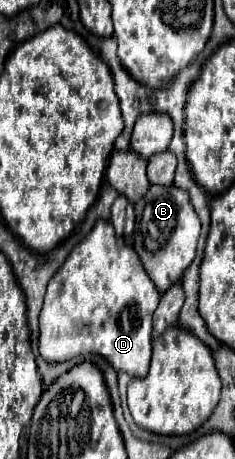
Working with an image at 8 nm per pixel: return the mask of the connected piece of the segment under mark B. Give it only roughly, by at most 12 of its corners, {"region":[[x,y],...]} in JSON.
{"region":[[151,186],[131,244],[163,294],[195,258],[185,190]]}

